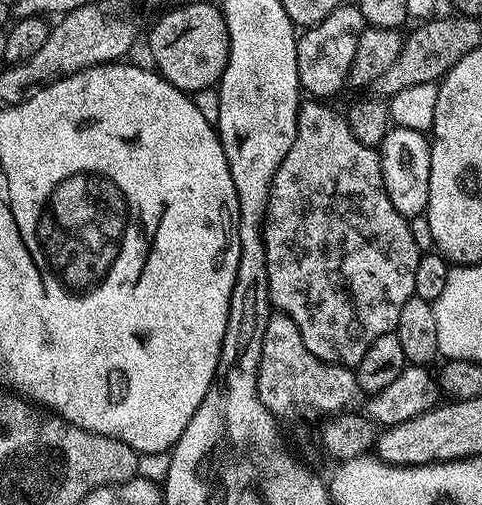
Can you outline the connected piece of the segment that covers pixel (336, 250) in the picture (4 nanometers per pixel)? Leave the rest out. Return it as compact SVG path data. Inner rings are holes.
M306 100L299 105L298 108L298 127L296 128L296 140L292 140L292 148L288 148L288 156L284 156L284 160L280 164L280 168L276 168L276 176L270 181L270 195L268 196L268 208L266 209L266 217L262 220L262 239L264 240L264 252L266 253L266 271L268 272L268 292L270 293L271 307L279 314L286 314L292 320L292 324L296 324L296 328L300 332L300 336L304 336L304 348L308 348L308 352L312 352L312 356L316 356L321 362L329 362L335 366L343 368L354 368L360 360L364 360L364 352L368 352L368 348L372 348L372 343L385 334L393 334L397 331L398 321L400 320L400 311L404 309L404 304L408 304L408 300L414 297L414 285L416 284L416 264L420 257L419 250L414 240L412 240L412 232L409 230L409 221L400 212L396 212L396 208L392 208L392 200L388 200L388 192L384 188L384 176L382 175L382 155L375 147L368 144L360 144L360 140L356 140L356 136L352 136L352 128L347 124L345 117L341 113L338 114L322 100Z

